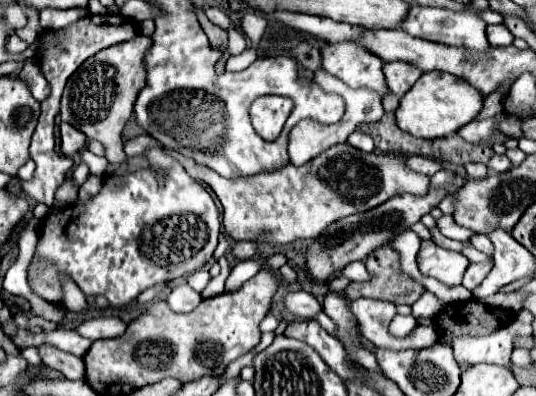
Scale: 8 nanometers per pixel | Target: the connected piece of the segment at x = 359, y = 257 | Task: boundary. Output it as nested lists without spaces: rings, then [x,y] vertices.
[[[429,189],[429,193],[425,197],[395,195],[371,211],[359,213],[359,215],[349,215],[345,219],[331,223],[317,239],[313,239],[311,245],[305,247],[303,255],[305,255],[305,263],[307,263],[307,271],[309,271],[311,279],[321,283],[321,281],[331,279],[333,273],[341,271],[345,265],[349,265],[353,261],[365,261],[375,249],[389,245],[393,241],[393,237],[411,229],[411,225],[415,225],[423,215],[427,215],[433,207],[437,207],[443,197],[445,197],[445,191],[441,191],[441,189],[437,189],[437,191]]]

